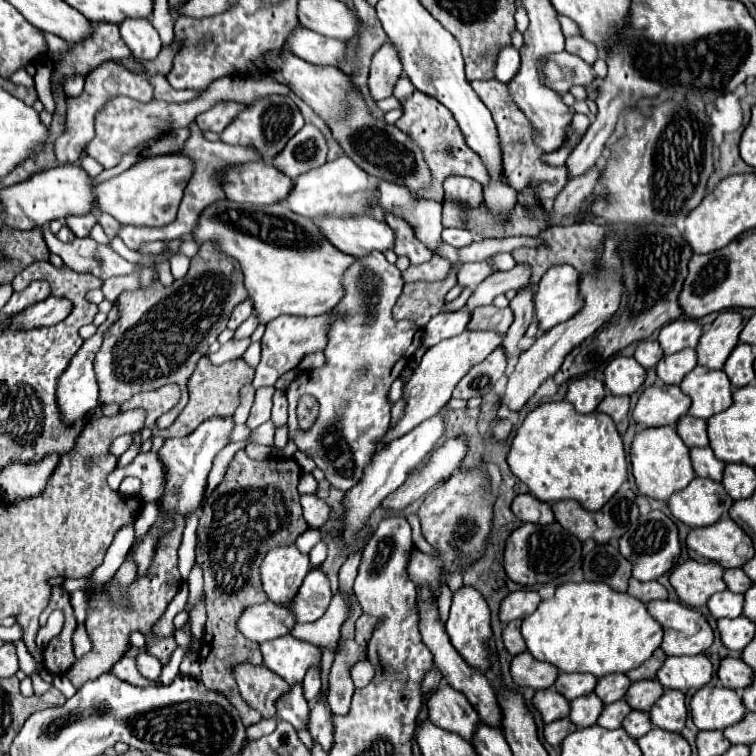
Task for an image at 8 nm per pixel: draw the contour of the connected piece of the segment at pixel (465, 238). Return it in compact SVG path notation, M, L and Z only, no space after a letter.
M444 228L441 238L445 239L453 247L465 247L471 243L471 233L467 229Z

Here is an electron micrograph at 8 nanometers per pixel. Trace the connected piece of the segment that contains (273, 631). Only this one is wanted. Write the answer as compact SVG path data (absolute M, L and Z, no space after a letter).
M271 601L245 607L241 617L237 619L239 633L257 643L287 635L293 625L295 617Z

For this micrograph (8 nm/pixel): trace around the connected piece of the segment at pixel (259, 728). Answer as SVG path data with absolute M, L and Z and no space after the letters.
M276 718L261 719L261 721L258 723L253 724L247 728L247 739L259 739L265 735L269 735L276 729L276 726Z

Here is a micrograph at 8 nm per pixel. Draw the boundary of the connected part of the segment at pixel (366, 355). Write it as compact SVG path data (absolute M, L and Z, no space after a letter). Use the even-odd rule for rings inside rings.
M373 251L367 257L357 257L355 263L345 271L343 277L343 299L335 305L335 309L329 311L333 313L331 327L327 331L327 347L325 347L325 365L319 369L309 369L309 379L303 381L299 387L289 387L287 389L287 399L289 399L289 439L301 449L307 457L315 461L315 465L325 473L325 479L341 489L347 491L355 479L359 479L359 471L367 465L367 459L371 459L371 451L375 451L375 439L387 431L389 421L391 421L391 401L389 401L389 389L391 383L399 377L399 373L407 365L407 355L413 355L421 347L421 337L423 329L409 321L397 321L391 315L391 309L401 295L405 281L401 277L401 271L387 263L383 253ZM303 395L311 395L319 401L319 417L315 423L309 427L309 431L301 431L297 423L297 401Z

